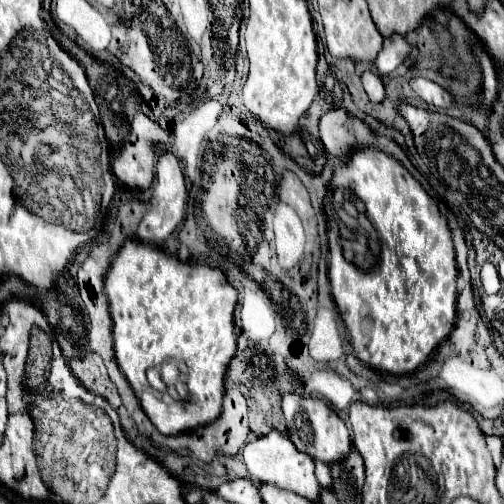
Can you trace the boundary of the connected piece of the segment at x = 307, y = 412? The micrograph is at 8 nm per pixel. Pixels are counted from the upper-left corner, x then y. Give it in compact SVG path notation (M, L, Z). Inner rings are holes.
M284 393L282 411L286 417L286 425L288 425L288 437L292 439L292 443L296 445L298 451L310 455L312 459L324 461L324 463L334 463L334 461L346 457L346 453L350 451L352 441L350 441L346 423L324 401L312 399L312 397L302 397L298 393Z

